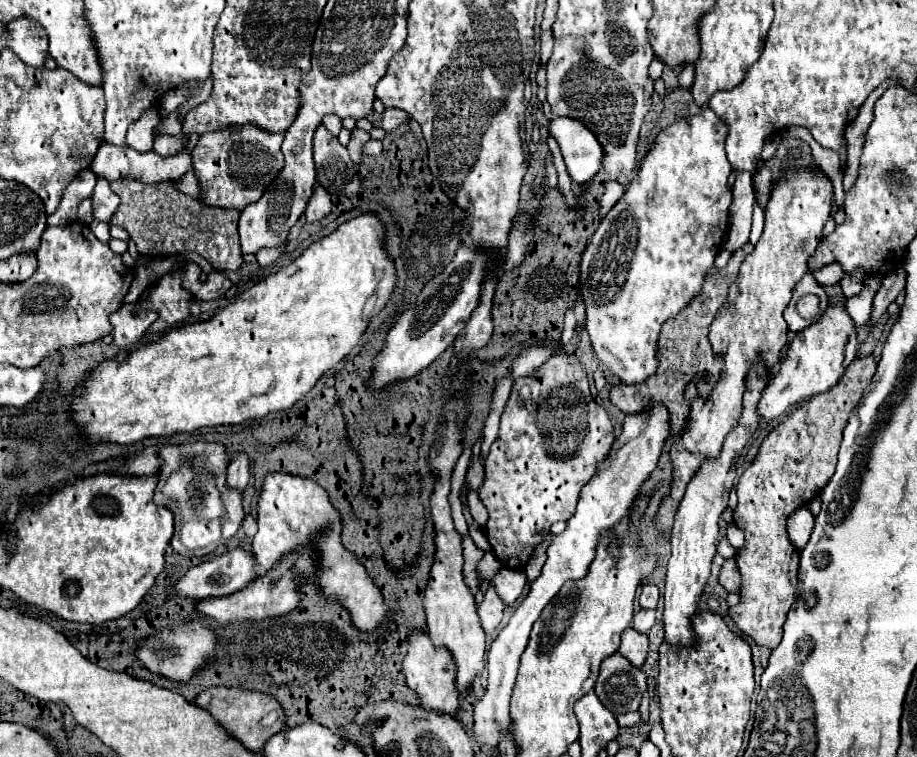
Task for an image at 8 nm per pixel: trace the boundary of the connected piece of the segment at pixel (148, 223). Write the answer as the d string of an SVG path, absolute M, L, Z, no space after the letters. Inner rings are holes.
M113 181L111 189L121 199L111 223L123 227L129 233L141 255L177 257L195 253L219 271L235 271L241 267L243 259L237 235L239 211L207 207L199 199L179 193L171 181L157 185L145 185L141 181Z

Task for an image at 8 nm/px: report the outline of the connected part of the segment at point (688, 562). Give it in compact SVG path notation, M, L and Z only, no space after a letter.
M753 363L751 371L749 371L749 383L745 385L745 395L743 395L743 411L741 411L741 419L735 427L735 431L731 431L723 443L723 451L721 455L707 459L695 479L687 485L685 497L679 503L679 509L675 513L675 523L671 529L671 559L667 565L667 581L665 581L665 639L671 645L683 645L689 647L695 643L693 637L693 629L689 623L689 617L697 611L697 603L701 599L701 593L707 585L709 579L709 571L711 571L711 559L717 553L715 545L717 545L717 533L719 533L719 515L725 511L727 507L727 499L729 499L729 491L735 483L735 459L741 453L741 449L747 445L747 441L751 439L751 435L755 433L755 429L759 427L761 417L757 415L757 403L761 399L761 391L765 391L765 383L769 381L771 371L765 371L765 367L761 367L761 363Z

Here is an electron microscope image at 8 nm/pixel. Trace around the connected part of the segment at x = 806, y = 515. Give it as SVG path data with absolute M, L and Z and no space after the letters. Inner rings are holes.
M801 507L793 511L793 515L789 515L787 531L789 531L791 543L801 551L813 531L813 513L809 511L809 507Z

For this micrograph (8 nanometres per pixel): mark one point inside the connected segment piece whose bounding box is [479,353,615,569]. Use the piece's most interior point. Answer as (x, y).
(552, 435)

